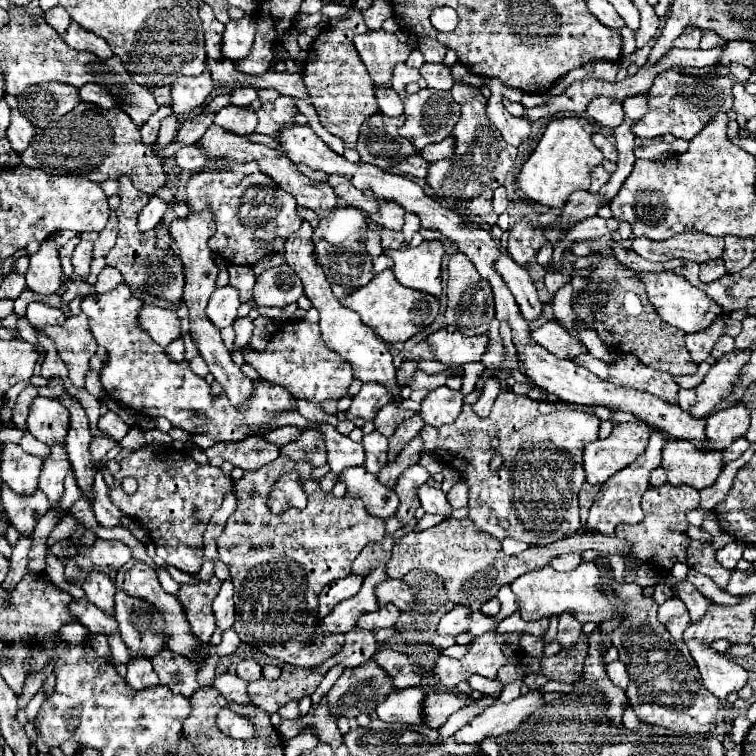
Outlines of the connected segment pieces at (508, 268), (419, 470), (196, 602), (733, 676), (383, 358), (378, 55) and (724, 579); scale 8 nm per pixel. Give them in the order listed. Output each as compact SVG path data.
M502 254L496 262L496 270L500 270L500 274L504 274L504 282L508 284L508 288L512 290L520 312L526 320L536 320L542 314L542 302L538 298L536 286L530 278L530 274L520 268L508 254Z
M414 464L408 470L404 470L404 474L400 476L398 484L394 486L394 492L400 498L400 510L398 510L396 518L402 520L404 524L408 524L414 518L414 512L420 506L418 488L422 484L426 484L428 478L430 478L430 474L420 464Z
M212 576L212 580L206 584L182 584L176 594L178 602L184 606L194 636L198 636L204 644L210 642L210 636L216 628L216 620L212 618L212 602L218 590L220 580Z
M688 640L686 646L696 660L704 688L710 690L716 698L724 700L728 694L740 692L746 686L748 672L740 664L730 662L726 656L718 654L700 640Z
M302 222L300 230L296 234L292 234L292 238L288 238L284 256L286 256L286 264L292 266L296 270L296 274L300 276L300 280L304 284L304 294L310 298L312 306L320 312L320 330L322 330L324 342L332 350L336 350L344 360L348 360L352 364L356 380L360 380L362 384L378 382L378 384L386 386L392 392L392 400L394 402L400 402L402 398L400 398L400 388L398 388L398 380L396 380L396 368L392 364L392 354L388 352L386 344L382 340L378 340L376 334L372 334L372 330L362 326L360 316L356 312L352 312L350 308L342 306L336 300L336 296L332 294L330 284L326 280L326 274L324 274L322 266L314 258L312 228L310 228L308 222Z
M384 30L354 36L354 46L376 86L384 86L392 78L394 66L410 56L410 46Z
M694 540L688 548L688 566L710 576L714 580L714 584L726 592L728 588L728 582L730 582L730 576L732 576L732 570L726 570L722 568L718 562L716 562L716 556L714 556L714 548L712 548L712 542L698 542Z

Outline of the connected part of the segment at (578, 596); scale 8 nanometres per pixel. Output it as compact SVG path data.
M582 562L572 572L556 572L552 566L544 566L540 570L532 570L516 578L510 588L518 598L518 612L522 620L538 620L560 616L564 612L572 614L578 622L594 622L602 624L614 616L614 606L608 602L606 592L602 590L602 580L606 578L606 568L594 562Z

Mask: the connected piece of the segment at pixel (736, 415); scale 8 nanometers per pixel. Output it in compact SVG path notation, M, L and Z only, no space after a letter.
M744 404L724 408L706 418L708 442L720 446L720 450L730 446L734 440L744 438L748 428L750 428L750 412Z

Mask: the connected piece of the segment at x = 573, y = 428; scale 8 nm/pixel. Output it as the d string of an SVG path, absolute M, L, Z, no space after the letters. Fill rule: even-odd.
M506 394L496 398L494 410L488 418L478 418L472 406L464 404L456 422L448 426L424 426L420 430L420 438L424 442L424 452L436 454L444 464L458 470L466 476L470 488L470 504L468 504L468 518L484 532L492 534L498 540L506 536L526 542L530 546L546 546L564 536L574 536L580 530L578 520L578 492L584 484L584 470L582 470L582 454L584 446L598 438L598 424L600 418L588 412L576 412L572 408L560 408L548 416L538 414L538 402L530 400L528 396ZM498 438L500 446L492 448L490 440ZM500 452L504 456L504 464L498 474L492 474L488 464L492 456Z

